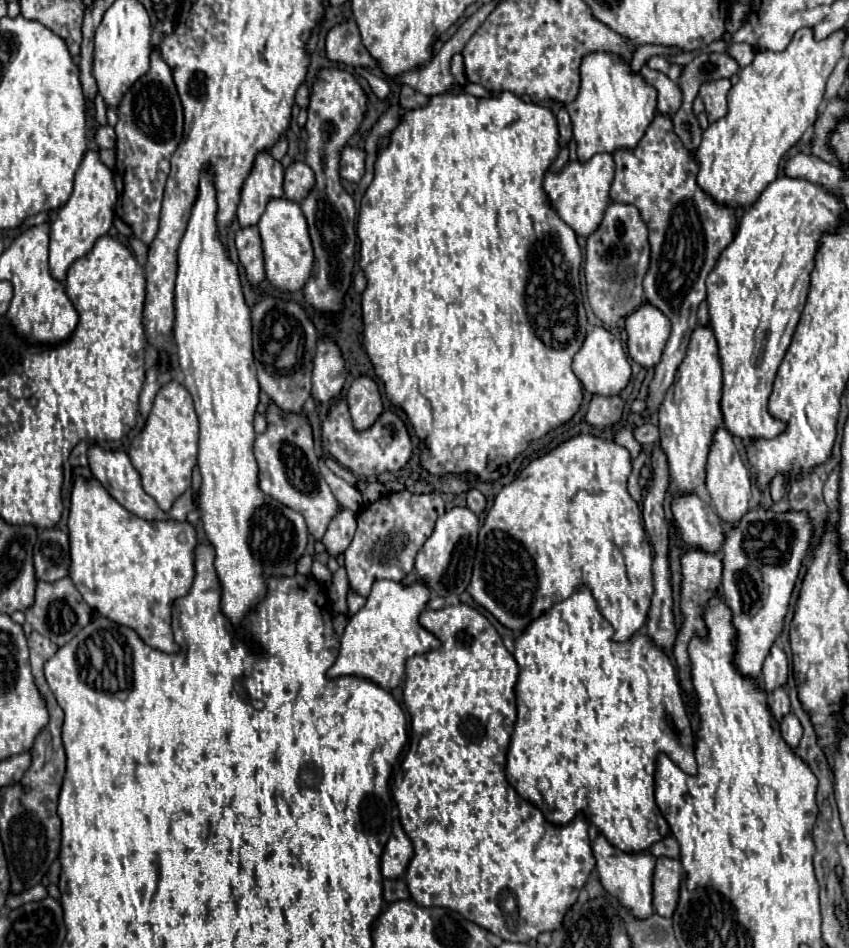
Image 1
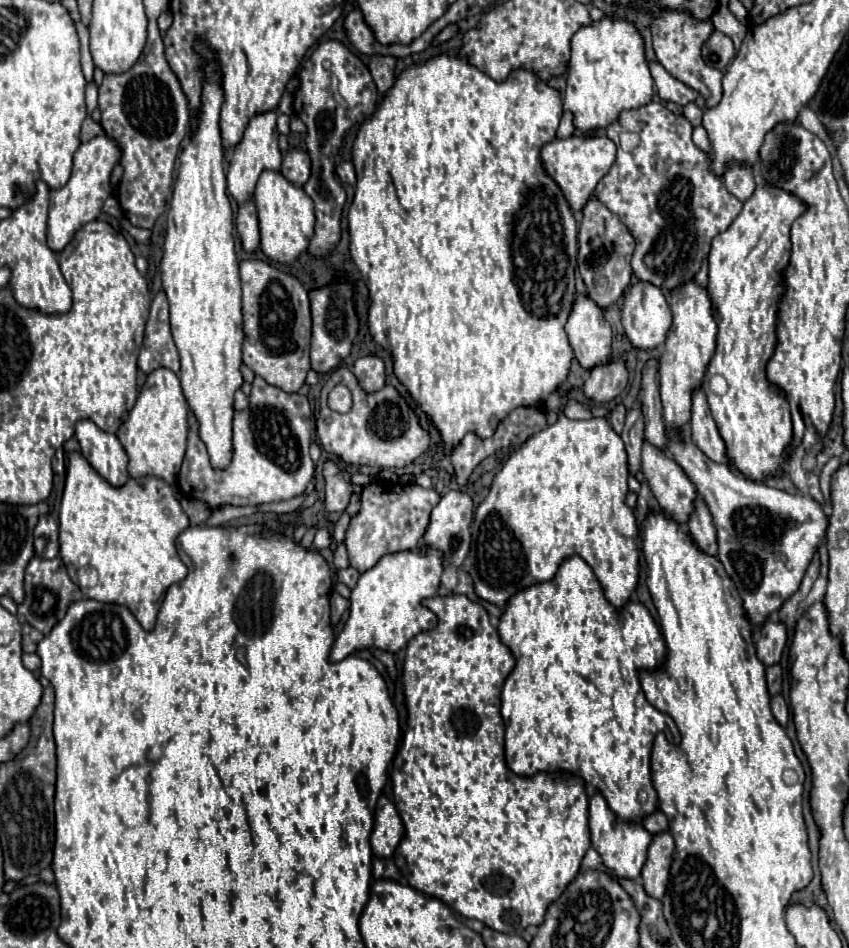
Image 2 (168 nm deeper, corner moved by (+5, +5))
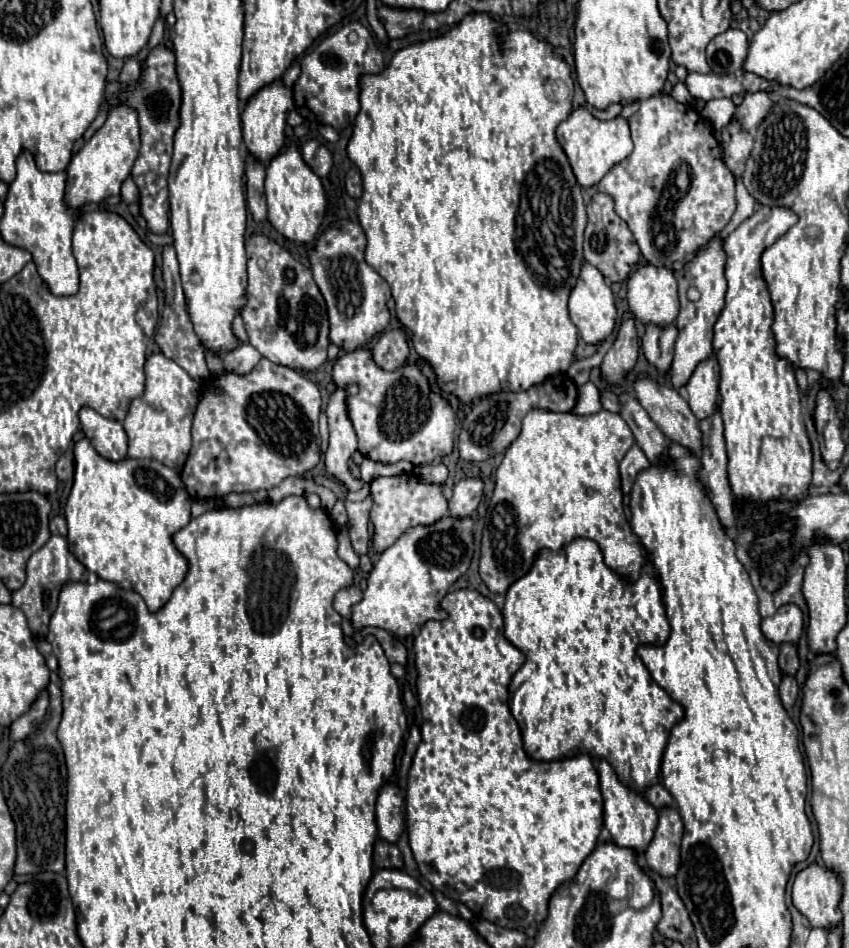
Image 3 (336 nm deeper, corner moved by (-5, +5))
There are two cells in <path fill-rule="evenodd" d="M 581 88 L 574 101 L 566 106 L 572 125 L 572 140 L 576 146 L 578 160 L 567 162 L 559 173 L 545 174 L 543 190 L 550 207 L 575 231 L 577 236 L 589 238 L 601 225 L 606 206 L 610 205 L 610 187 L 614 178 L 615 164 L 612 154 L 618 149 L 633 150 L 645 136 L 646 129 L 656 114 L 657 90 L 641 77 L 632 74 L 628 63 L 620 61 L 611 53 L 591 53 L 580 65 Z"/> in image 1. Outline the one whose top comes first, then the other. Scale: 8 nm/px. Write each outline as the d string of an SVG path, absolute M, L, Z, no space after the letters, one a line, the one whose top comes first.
M611 53L587 55L581 62L580 75L579 94L566 106L579 162L586 163L600 153L633 150L655 117L657 90L644 81L641 74L632 74L629 64Z
M600 153L594 155L581 163L579 160L567 162L563 170L559 173L545 174L543 180L543 190L550 207L575 231L577 236L589 238L594 230L601 225L601 220L604 217L606 206L610 205L610 187L613 182L615 164L612 154Z

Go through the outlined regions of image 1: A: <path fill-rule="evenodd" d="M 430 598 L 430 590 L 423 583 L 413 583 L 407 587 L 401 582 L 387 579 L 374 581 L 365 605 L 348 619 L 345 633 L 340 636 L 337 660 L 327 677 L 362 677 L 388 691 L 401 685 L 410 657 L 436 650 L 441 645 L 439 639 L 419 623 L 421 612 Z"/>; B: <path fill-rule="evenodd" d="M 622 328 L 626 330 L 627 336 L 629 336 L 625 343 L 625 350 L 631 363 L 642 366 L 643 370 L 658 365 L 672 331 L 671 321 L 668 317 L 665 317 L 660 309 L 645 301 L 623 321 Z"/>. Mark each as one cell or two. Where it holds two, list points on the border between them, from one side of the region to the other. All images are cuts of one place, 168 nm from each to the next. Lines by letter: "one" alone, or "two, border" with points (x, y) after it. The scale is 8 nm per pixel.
A: one
B: one

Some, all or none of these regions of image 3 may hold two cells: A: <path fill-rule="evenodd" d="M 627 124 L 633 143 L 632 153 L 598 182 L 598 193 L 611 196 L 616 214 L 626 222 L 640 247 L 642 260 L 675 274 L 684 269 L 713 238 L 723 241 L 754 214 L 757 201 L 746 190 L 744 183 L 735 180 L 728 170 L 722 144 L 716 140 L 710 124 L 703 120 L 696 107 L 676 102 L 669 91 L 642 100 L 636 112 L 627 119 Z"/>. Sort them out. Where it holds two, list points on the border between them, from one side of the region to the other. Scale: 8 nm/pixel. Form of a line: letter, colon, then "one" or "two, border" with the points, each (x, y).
A: two, border (735, 180), (735, 210), (717, 234), (718, 236)

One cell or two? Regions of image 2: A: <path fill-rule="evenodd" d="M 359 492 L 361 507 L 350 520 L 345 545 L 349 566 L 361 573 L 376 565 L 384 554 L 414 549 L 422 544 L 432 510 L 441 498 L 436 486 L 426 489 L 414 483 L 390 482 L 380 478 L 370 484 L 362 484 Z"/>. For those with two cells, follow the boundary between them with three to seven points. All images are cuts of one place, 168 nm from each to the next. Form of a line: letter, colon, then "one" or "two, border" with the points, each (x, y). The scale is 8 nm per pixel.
A: one

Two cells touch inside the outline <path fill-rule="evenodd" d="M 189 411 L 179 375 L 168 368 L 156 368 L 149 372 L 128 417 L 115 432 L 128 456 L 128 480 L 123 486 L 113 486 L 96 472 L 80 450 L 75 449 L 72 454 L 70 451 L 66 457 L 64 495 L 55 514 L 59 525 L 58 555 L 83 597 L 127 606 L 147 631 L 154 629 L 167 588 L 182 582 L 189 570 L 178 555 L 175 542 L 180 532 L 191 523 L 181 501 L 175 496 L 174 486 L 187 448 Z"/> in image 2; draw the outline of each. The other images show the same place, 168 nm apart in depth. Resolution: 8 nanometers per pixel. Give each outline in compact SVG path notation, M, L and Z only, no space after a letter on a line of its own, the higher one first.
M156 368L146 375L128 417L115 432L128 456L129 476L157 476L176 484L187 448L189 411L179 375L168 368Z
M81 451L68 452L64 495L55 516L59 525L58 555L64 561L68 575L82 591L84 598L98 602L123 604L132 611L144 630L153 630L167 588L182 582L189 568L176 550L176 538L191 525L181 501L175 496L176 486L157 476L129 476L123 486L113 486L102 478L84 458Z

